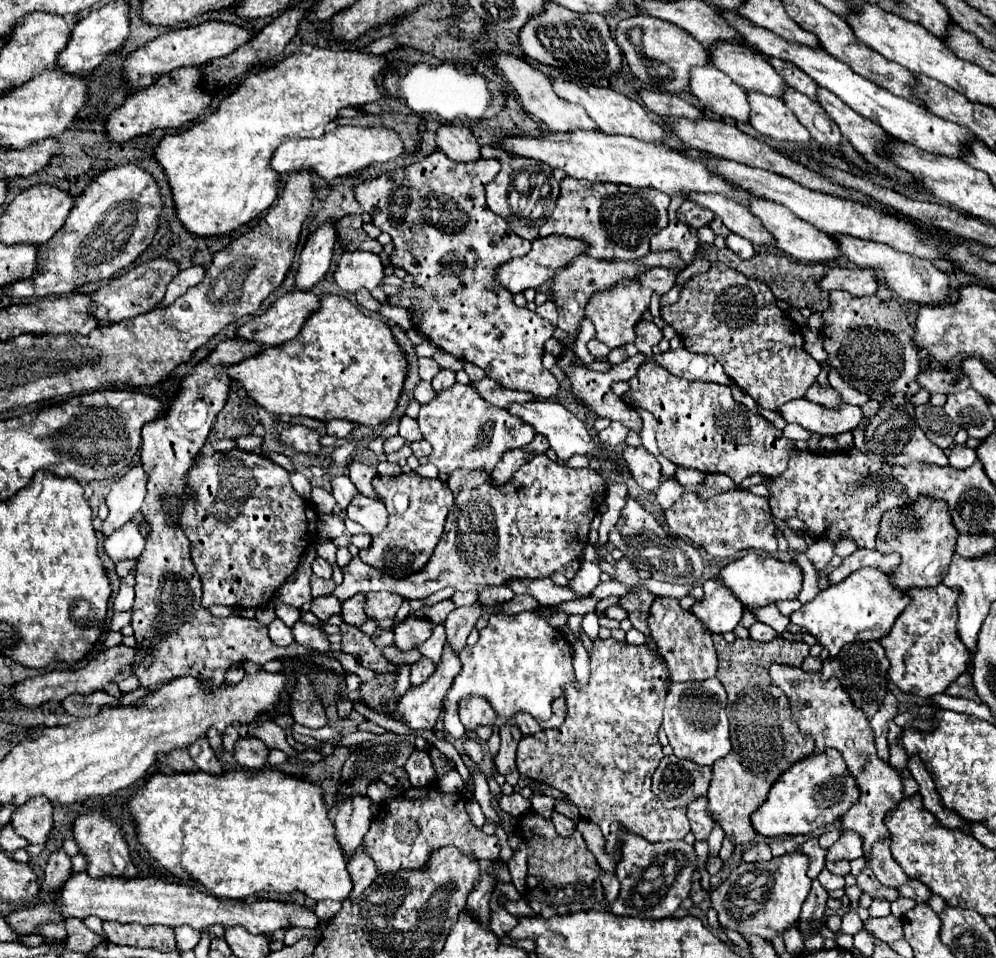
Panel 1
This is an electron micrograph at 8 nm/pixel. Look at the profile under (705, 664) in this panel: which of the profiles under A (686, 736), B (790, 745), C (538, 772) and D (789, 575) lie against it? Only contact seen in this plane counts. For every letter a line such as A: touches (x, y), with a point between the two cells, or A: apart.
A: touches (691, 679)
B: touches (716, 655)
C: touches (665, 665)
D: apart

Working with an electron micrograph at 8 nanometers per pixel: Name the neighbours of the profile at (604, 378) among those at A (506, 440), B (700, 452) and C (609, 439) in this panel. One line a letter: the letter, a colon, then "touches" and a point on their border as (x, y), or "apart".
A: apart
B: touches (637, 366)
C: touches (620, 423)

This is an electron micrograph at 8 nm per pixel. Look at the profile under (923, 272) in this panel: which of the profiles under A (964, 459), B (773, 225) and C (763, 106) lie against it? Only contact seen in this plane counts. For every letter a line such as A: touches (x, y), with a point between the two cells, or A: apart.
A: apart
B: touches (836, 245)
C: apart

